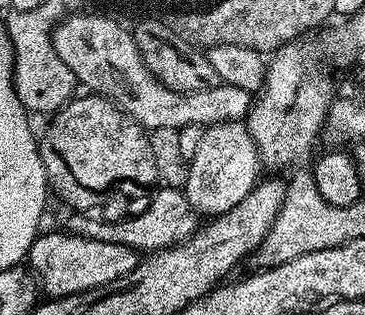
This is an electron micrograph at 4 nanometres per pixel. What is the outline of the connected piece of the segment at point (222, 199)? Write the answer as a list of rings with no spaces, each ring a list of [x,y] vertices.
[[[227,121],[205,128],[198,151],[194,151],[187,162],[187,177],[182,190],[192,211],[197,215],[205,213],[205,218],[211,219],[242,203],[242,199],[246,199],[246,195],[256,188],[261,177],[260,150],[247,124],[244,121]]]

